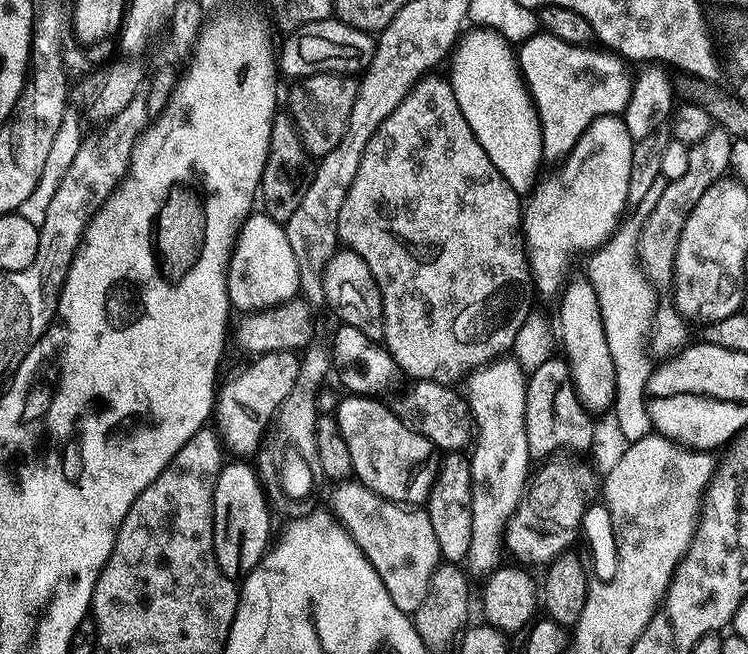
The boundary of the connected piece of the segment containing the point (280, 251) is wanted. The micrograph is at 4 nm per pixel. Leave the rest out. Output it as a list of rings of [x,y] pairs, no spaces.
[[[267,214],[249,215],[240,226],[236,235],[236,244],[232,247],[232,256],[228,259],[228,303],[233,309],[241,308],[241,313],[259,312],[261,308],[272,308],[275,304],[284,304],[295,299],[300,289],[297,258],[290,242],[285,225]]]

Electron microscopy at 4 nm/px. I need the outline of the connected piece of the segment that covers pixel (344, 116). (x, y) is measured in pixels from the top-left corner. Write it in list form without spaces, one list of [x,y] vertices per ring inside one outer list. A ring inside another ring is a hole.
[[[323,72],[317,76],[308,76],[305,80],[291,85],[292,93],[288,96],[287,111],[296,122],[302,142],[308,155],[319,158],[330,154],[346,134],[350,122],[350,110],[354,110],[354,100],[358,84],[351,75],[339,72]]]

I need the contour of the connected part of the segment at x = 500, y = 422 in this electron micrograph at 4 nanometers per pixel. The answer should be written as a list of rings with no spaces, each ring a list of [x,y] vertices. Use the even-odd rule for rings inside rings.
[[[497,358],[473,371],[467,377],[468,392],[466,399],[474,425],[476,445],[470,451],[470,474],[472,475],[472,529],[470,530],[470,554],[466,564],[469,569],[487,574],[501,567],[500,552],[504,527],[509,517],[520,505],[520,499],[526,495],[526,485],[530,480],[530,457],[526,442],[526,392],[528,376],[516,358]]]

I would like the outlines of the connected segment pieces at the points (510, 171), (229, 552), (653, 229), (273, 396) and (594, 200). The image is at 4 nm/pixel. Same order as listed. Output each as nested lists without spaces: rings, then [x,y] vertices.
[[[476,28],[472,31],[459,41],[451,57],[450,83],[462,114],[491,162],[510,182],[511,188],[524,196],[533,186],[544,160],[540,118],[532,103],[531,93],[520,75],[513,47],[494,30]]]
[[[228,462],[218,474],[218,482],[214,486],[214,502],[212,503],[212,525],[214,526],[214,554],[222,574],[231,580],[239,581],[258,566],[258,562],[269,551],[268,540],[268,507],[270,501],[264,491],[264,485],[257,469],[248,462]]]
[[[714,126],[702,142],[691,145],[688,150],[690,163],[686,166],[682,178],[667,181],[662,190],[662,198],[658,198],[654,210],[649,211],[641,230],[638,263],[645,277],[653,285],[673,283],[678,244],[682,238],[682,230],[686,226],[686,218],[690,218],[690,210],[698,206],[698,198],[702,198],[702,194],[706,194],[706,190],[714,186],[714,182],[725,179],[729,171],[732,142],[732,137],[722,127]]]
[[[295,351],[286,352],[266,352],[262,356],[257,356],[251,361],[253,364],[249,368],[244,368],[237,374],[233,380],[223,381],[222,387],[219,389],[216,402],[214,405],[214,424],[218,429],[218,435],[222,441],[223,447],[229,453],[232,452],[236,458],[252,458],[261,451],[260,439],[264,436],[268,424],[273,423],[276,411],[280,408],[280,403],[286,398],[286,394],[290,394],[290,390],[294,390],[294,386],[298,382],[298,372],[301,357]]]
[[[619,115],[599,116],[586,131],[576,139],[571,152],[559,165],[560,177],[548,180],[548,196],[527,197],[522,208],[522,227],[524,247],[528,254],[530,280],[544,296],[561,295],[569,279],[568,267],[575,262],[576,256],[591,254],[603,247],[616,231],[617,225],[629,207],[627,190],[630,183],[631,152],[633,139]]]

